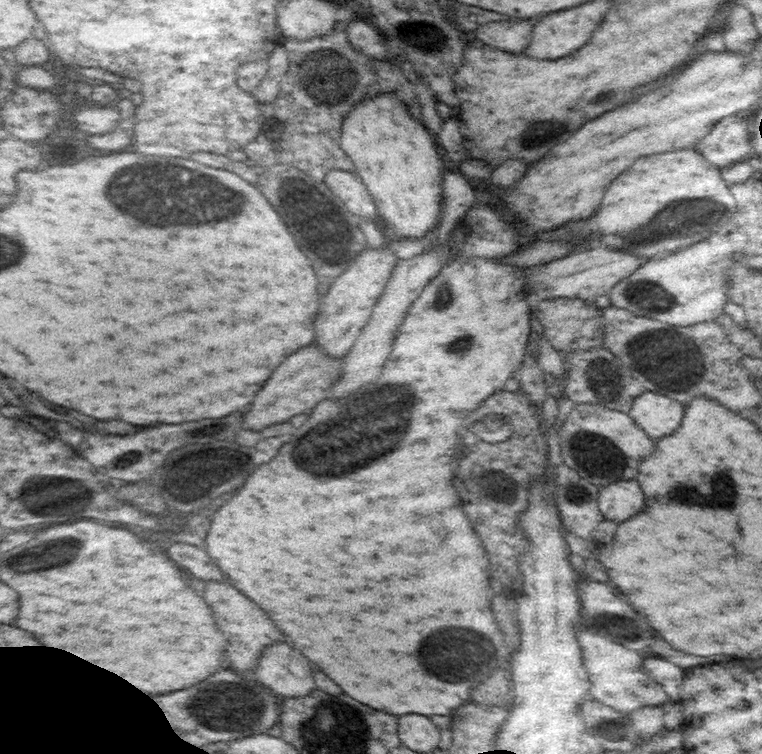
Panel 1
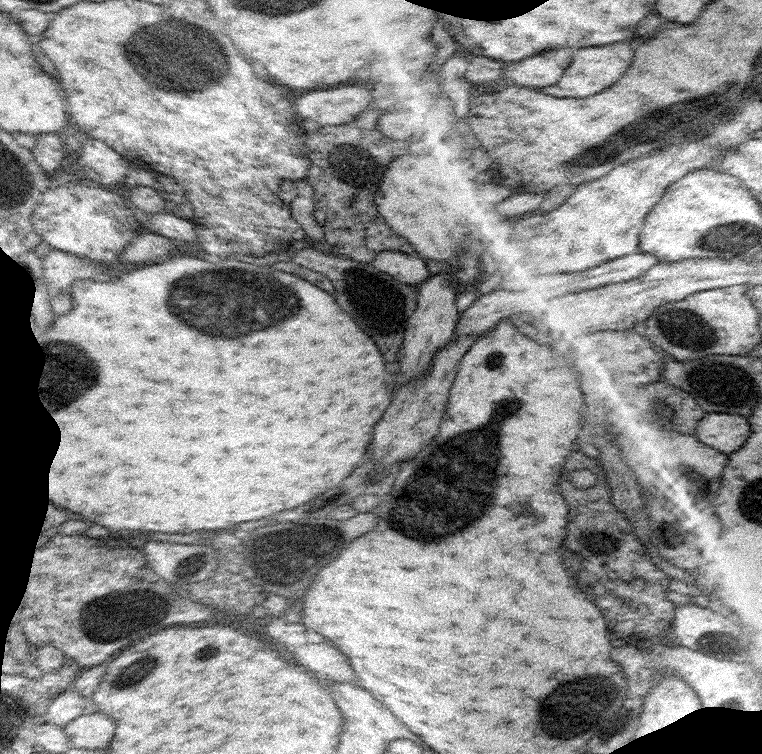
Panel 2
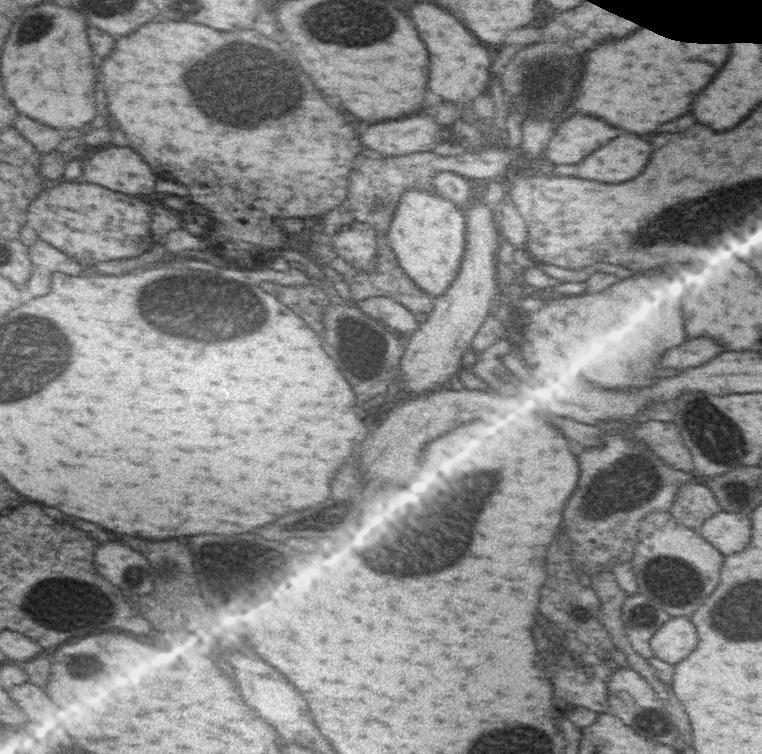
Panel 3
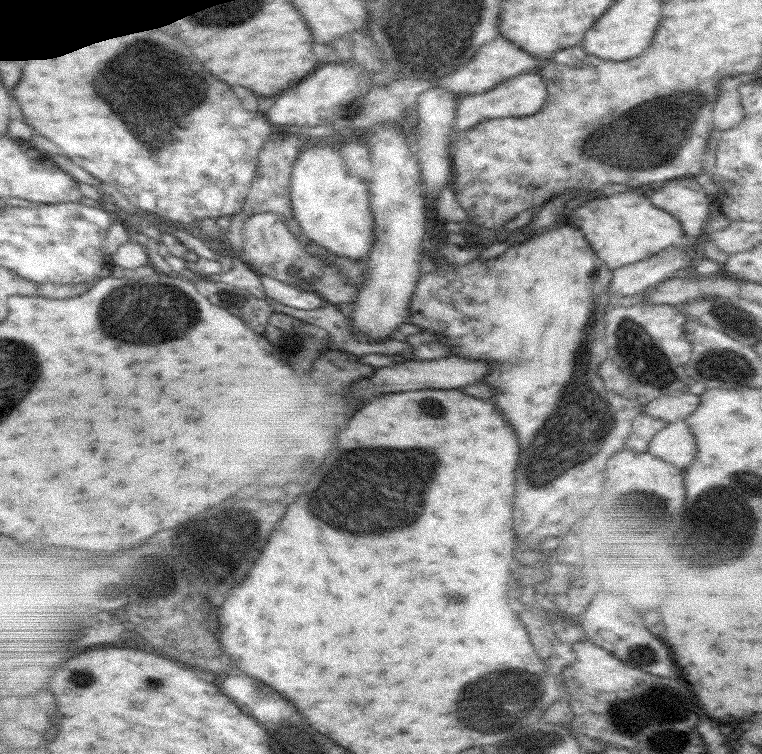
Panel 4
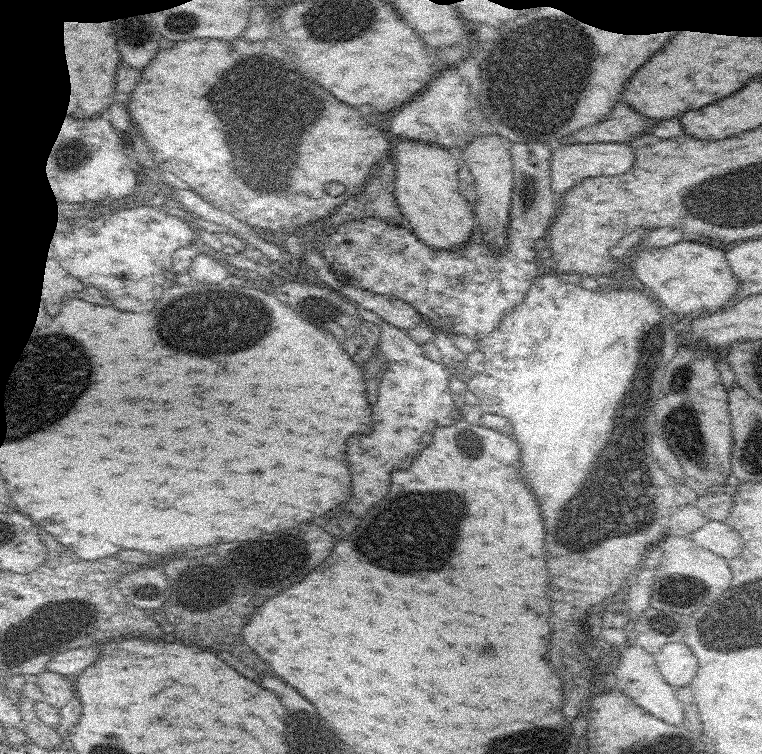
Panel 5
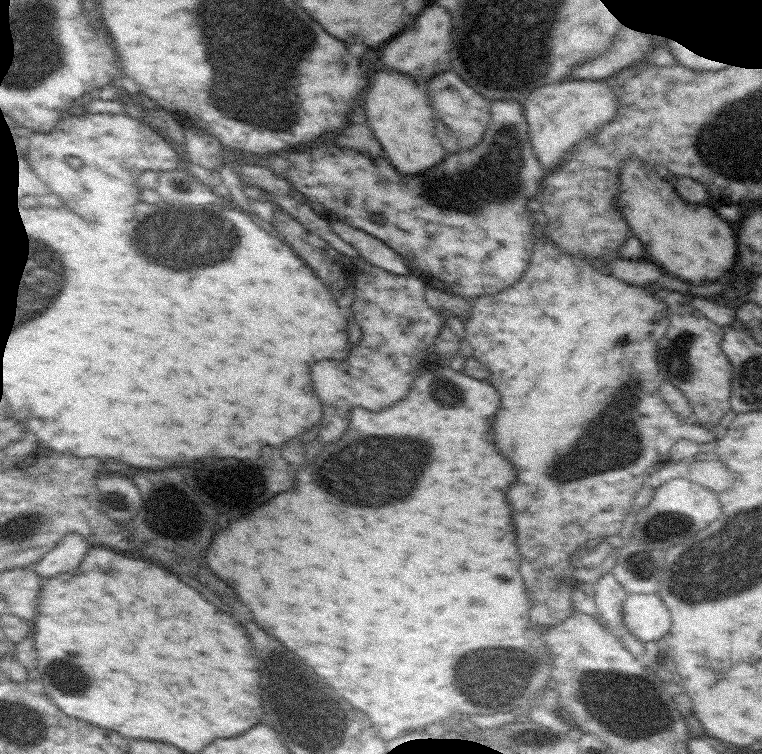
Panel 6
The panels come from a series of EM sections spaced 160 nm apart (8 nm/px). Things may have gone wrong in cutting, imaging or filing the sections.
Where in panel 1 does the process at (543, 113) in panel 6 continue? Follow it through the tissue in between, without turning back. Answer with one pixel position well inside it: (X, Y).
(559, 34)

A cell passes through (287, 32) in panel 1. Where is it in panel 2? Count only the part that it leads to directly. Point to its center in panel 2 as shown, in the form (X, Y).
(338, 105)

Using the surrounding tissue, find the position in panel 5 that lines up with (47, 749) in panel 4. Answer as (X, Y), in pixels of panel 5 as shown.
(69, 735)

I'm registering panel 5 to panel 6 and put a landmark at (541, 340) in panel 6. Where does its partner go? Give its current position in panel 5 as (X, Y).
(542, 385)

